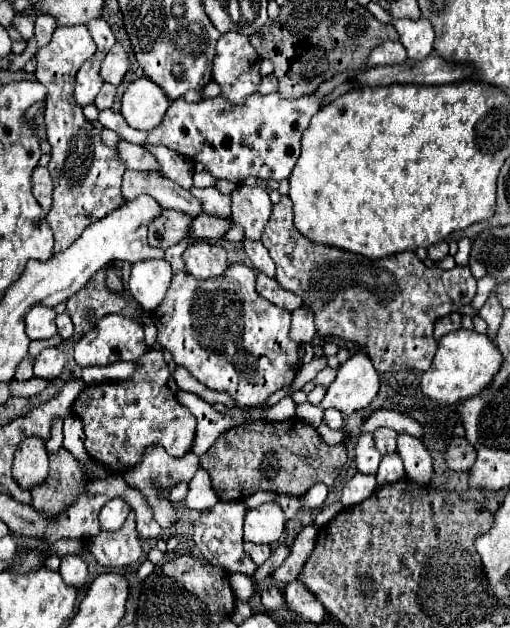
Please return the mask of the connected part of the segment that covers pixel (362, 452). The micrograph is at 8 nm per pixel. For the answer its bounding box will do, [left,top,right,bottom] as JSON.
[355,432,381,474]

